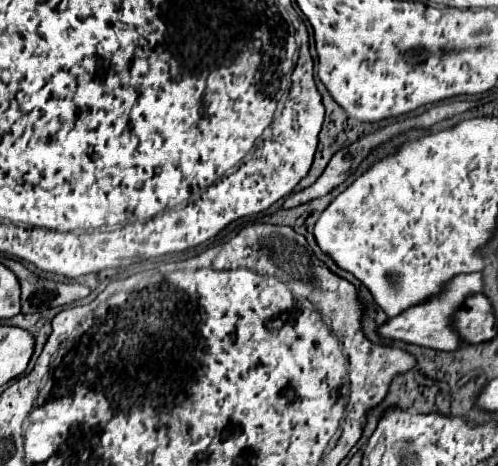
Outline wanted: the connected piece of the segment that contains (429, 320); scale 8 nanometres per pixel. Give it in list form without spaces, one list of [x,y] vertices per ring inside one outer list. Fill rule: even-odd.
[[[460,273],[458,277],[452,277],[442,287],[442,293],[438,293],[434,299],[426,299],[424,303],[412,305],[406,311],[402,311],[400,315],[378,325],[378,335],[386,337],[386,339],[394,339],[394,341],[430,347],[430,349],[442,349],[442,351],[458,349],[462,345],[462,341],[458,339],[458,335],[454,335],[454,329],[450,327],[450,311],[454,311],[454,307],[458,307],[458,303],[462,303],[462,299],[466,299],[466,295],[474,295],[480,291],[482,291],[480,273],[466,273],[466,275]]]

